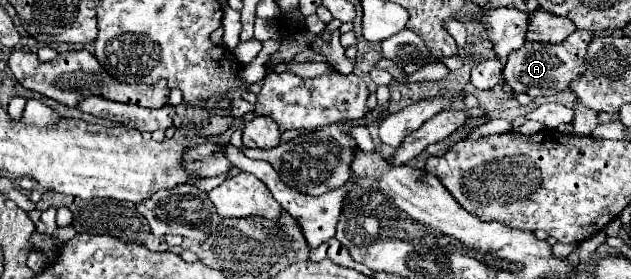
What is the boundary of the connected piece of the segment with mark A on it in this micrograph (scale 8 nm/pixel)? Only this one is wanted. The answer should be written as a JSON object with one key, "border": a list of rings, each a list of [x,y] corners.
{"border":[[[575,30],[567,36],[567,40],[563,40],[563,44],[539,44],[527,40],[519,50],[509,54],[509,60],[503,68],[503,76],[517,94],[525,92],[531,98],[555,96],[567,90],[569,82],[581,78],[583,70],[587,70],[583,54],[587,52],[587,42],[591,42],[591,38],[595,38],[591,30]]]}

